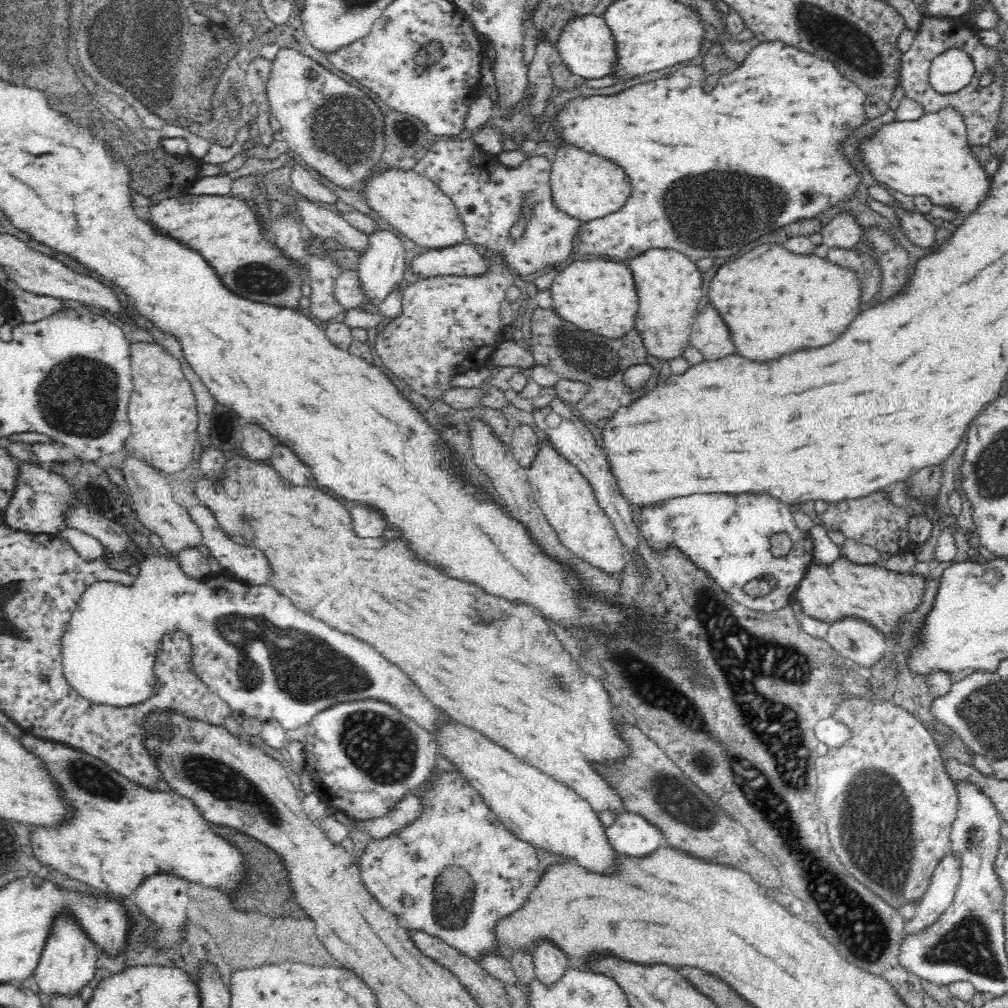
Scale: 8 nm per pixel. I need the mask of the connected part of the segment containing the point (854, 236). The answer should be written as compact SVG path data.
M840 211L831 221L825 222L820 233L823 245L829 249L853 249L863 236L864 227L850 213Z

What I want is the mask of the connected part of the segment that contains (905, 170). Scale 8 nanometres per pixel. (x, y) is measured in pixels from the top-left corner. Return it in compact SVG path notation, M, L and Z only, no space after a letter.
M946 106L942 110L925 114L918 120L896 120L881 125L867 141L857 146L857 151L869 173L880 183L885 183L908 196L927 196L934 206L949 210L949 213L956 213L956 216L970 217L988 198L992 198L992 176L986 166L978 162L978 158L972 154L963 114L954 106Z

